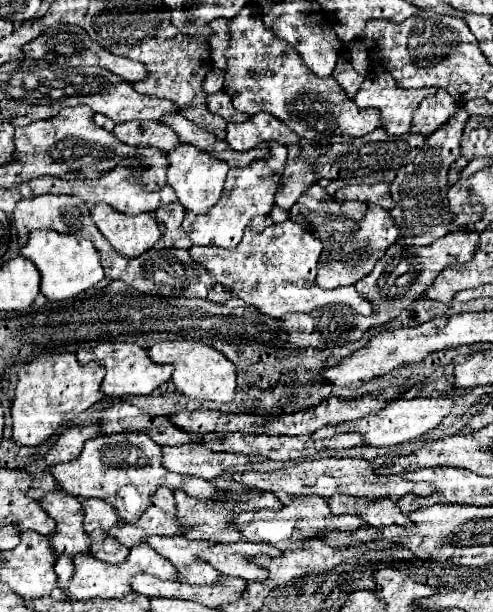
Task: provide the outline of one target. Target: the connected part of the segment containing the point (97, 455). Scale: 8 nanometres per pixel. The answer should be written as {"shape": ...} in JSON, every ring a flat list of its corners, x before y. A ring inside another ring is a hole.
{"shape":[[118,433,86,441,80,457,68,463,54,465,52,475,60,483,60,487,74,497,104,499,118,511,120,519,126,523,136,523,140,519,140,513,148,509,158,487,182,489,188,495,204,499,224,497,224,493,218,487,214,487,210,481,202,477,184,477,166,471,162,465,160,445,154,443,146,433]]}

